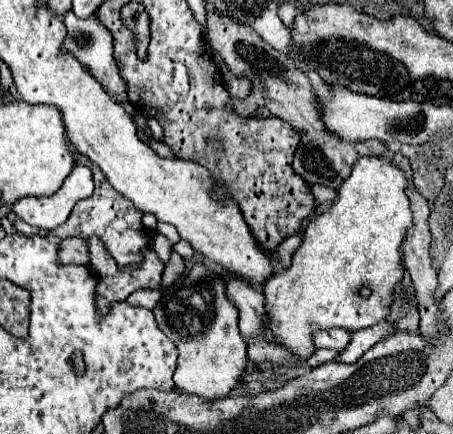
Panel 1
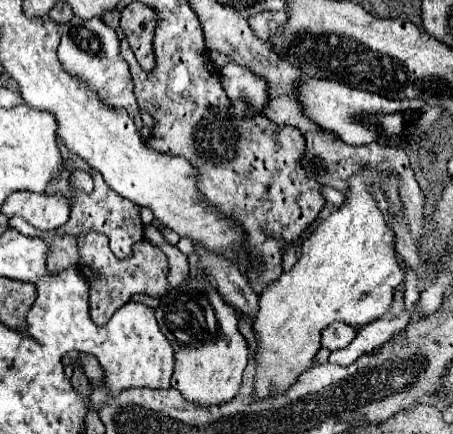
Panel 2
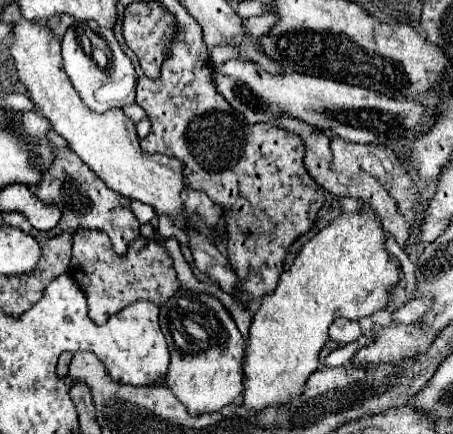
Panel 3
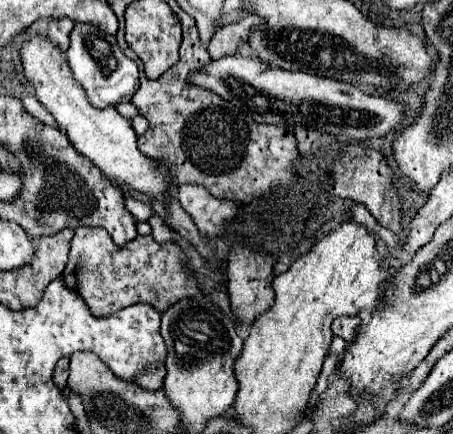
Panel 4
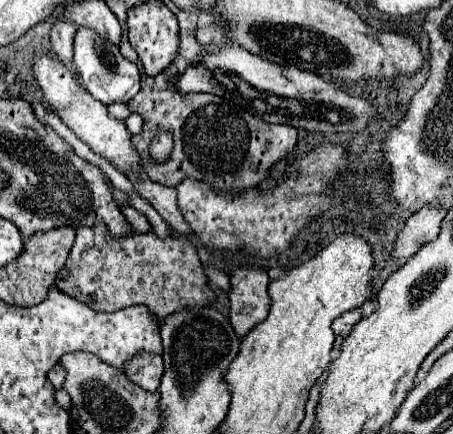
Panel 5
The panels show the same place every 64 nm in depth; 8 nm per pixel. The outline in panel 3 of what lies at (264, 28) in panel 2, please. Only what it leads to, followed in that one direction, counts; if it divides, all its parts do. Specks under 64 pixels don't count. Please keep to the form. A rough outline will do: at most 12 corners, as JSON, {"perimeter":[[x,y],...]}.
{"perimeter":[[265,12],[242,20],[246,36],[258,40],[276,22],[274,14]]}

